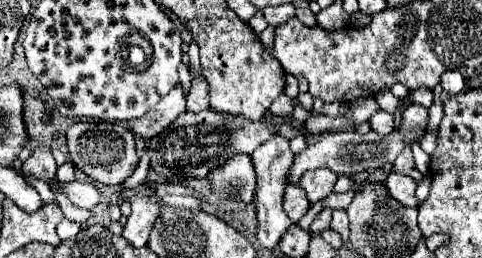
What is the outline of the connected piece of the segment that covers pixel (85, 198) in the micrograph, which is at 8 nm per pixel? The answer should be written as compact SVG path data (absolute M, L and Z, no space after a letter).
M64 182L58 184L58 192L64 194L78 208L92 208L100 202L100 192L86 182Z

